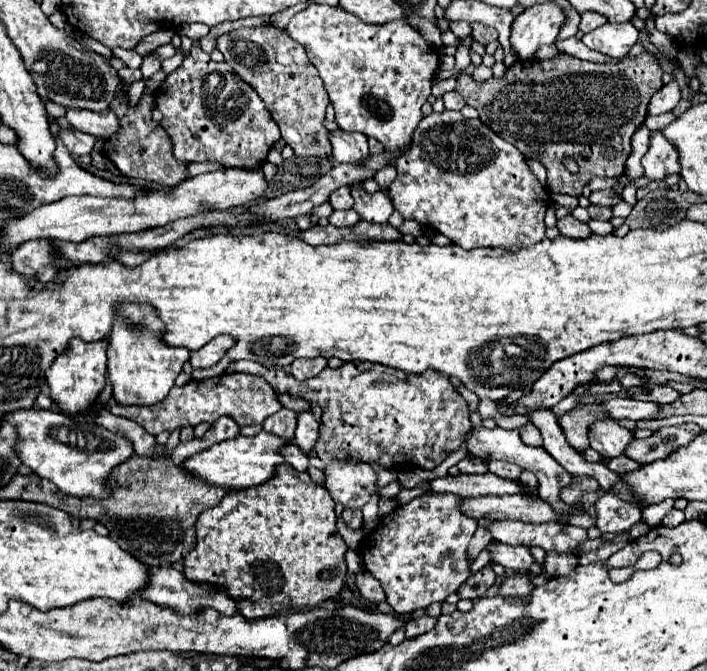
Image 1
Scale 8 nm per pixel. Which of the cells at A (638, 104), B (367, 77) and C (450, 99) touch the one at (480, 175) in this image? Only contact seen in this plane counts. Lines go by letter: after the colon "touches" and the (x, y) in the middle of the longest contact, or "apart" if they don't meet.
A: touches (502, 138)
B: touches (411, 141)
C: touches (452, 109)

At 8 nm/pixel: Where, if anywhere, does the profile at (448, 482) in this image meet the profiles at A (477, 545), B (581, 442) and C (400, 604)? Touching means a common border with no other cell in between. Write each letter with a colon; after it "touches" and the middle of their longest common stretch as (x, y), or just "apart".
A: apart
B: apart
C: touches (447, 492)

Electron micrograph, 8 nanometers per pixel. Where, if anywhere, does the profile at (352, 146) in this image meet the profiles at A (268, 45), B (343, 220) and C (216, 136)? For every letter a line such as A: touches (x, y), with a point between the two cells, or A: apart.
A: touches (331, 146)
B: apart
C: apart

